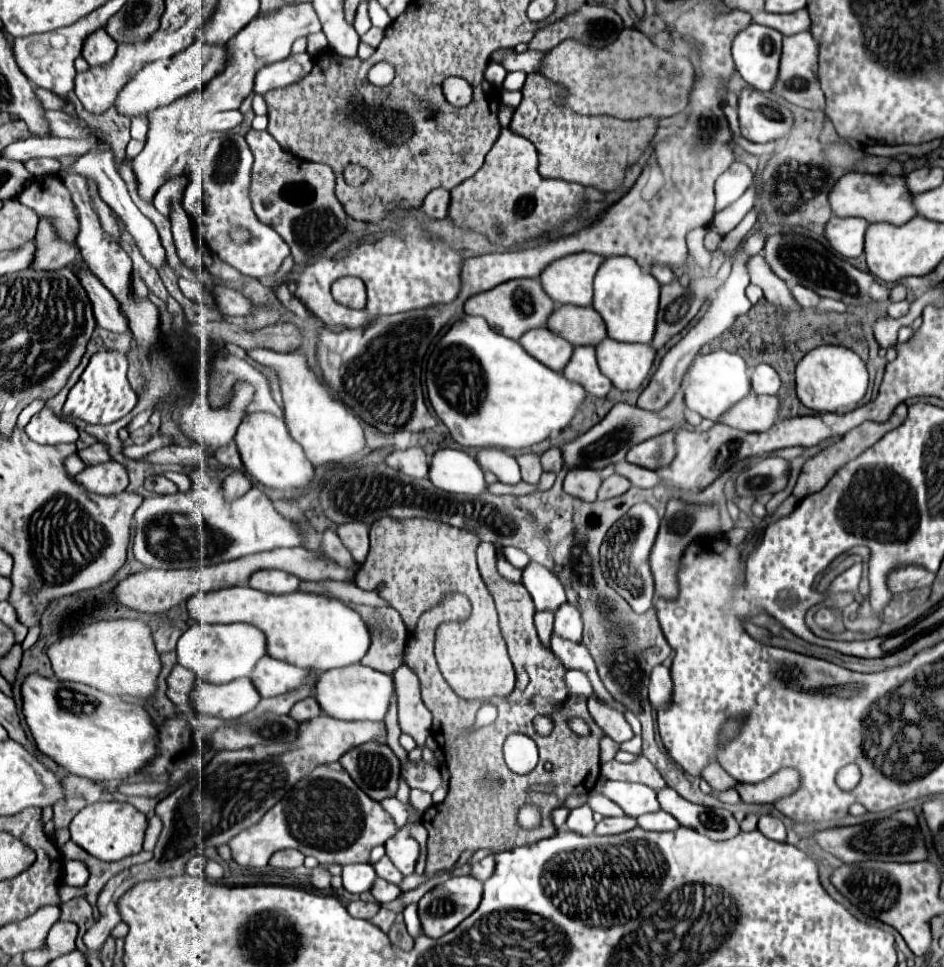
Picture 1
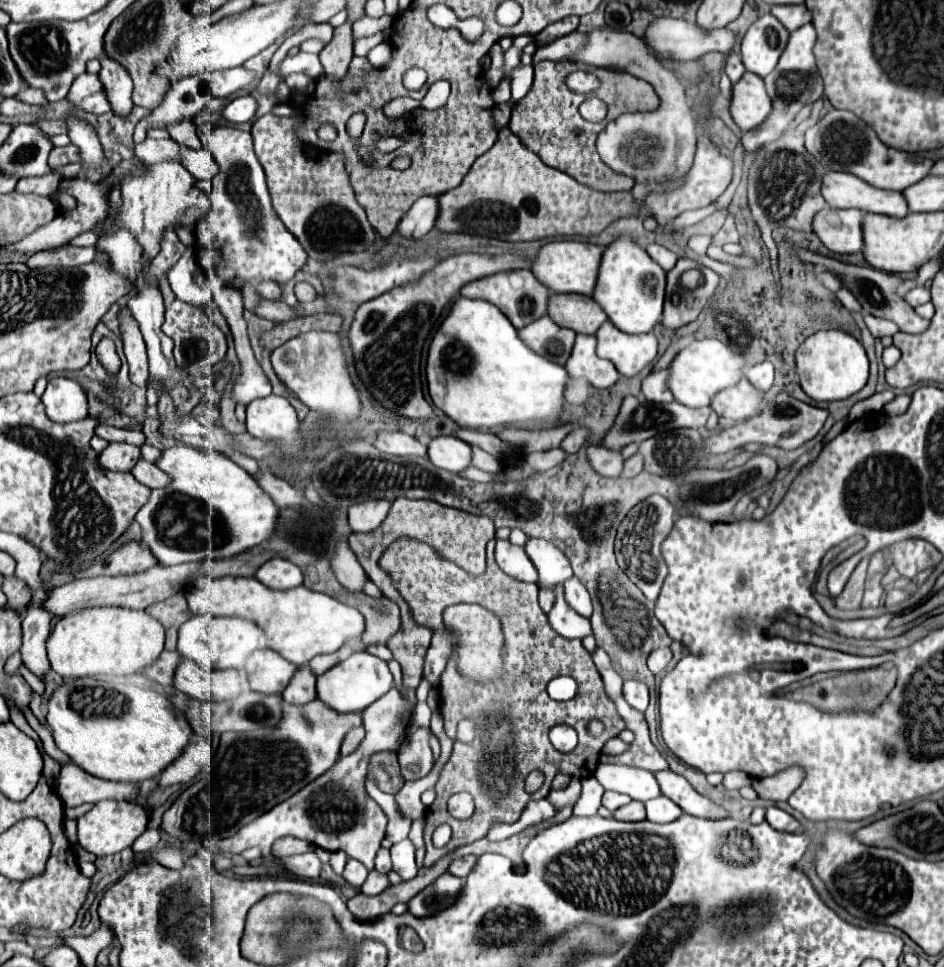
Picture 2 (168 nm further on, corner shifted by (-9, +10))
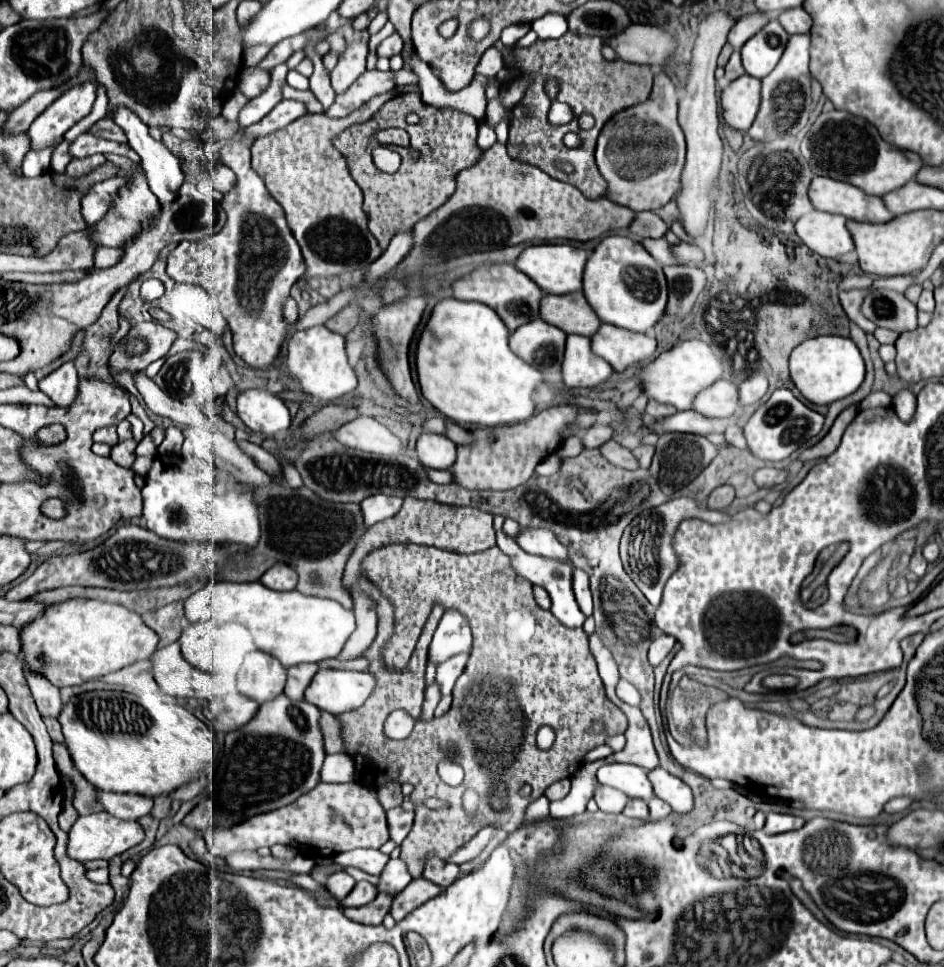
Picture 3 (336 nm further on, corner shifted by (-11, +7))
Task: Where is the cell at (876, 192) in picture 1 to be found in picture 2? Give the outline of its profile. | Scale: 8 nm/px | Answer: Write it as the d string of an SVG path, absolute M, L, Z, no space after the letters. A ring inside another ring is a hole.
M843 171L825 173L821 193L829 207L835 209L861 209L891 217L905 217L909 213L907 201L901 191L877 189L859 177Z

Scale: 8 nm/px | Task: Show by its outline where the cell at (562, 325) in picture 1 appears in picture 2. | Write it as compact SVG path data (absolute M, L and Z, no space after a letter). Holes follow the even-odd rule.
M553 293L549 299L549 317L557 325L583 335L595 335L597 329L609 319L593 297L577 293Z

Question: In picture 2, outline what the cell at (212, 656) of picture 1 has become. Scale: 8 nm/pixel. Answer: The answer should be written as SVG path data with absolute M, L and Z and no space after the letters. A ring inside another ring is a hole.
M195 615L179 627L177 651L195 661L201 669L237 669L259 649L265 647L263 631L249 619L237 615Z

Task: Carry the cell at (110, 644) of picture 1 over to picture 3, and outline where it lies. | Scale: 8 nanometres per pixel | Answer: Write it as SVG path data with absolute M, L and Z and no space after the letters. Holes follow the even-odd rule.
M71 598L71 600L63 600L47 606L47 612L43 612L39 618L35 618L33 622L21 628L19 640L21 640L21 654L29 670L39 672L47 680L51 680L51 684L57 688L77 686L87 680L95 680L109 672L121 670L133 662L147 660L159 644L159 636L149 626L145 626L139 614L131 612L121 604L87 600L87 598Z

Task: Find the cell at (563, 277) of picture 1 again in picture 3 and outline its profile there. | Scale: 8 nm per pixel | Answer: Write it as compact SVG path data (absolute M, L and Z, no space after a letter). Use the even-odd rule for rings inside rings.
M539 244L539 246L527 246L515 260L515 268L527 274L545 294L567 294L581 290L583 268L587 258L589 258L587 250L573 248L569 244Z

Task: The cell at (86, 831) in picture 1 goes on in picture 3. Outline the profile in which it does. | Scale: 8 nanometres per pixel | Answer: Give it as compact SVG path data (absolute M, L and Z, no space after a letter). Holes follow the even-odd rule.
M109 812L79 816L67 834L69 834L67 856L77 862L87 862L87 860L97 860L97 858L111 860L113 856L123 854L125 850L137 846L143 840L143 828L137 822L115 820L115 816L111 816Z

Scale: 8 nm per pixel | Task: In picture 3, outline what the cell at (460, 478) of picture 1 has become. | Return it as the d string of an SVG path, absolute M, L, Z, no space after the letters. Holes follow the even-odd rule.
M421 434L417 438L417 456L423 466L447 470L455 462L457 446L443 434Z

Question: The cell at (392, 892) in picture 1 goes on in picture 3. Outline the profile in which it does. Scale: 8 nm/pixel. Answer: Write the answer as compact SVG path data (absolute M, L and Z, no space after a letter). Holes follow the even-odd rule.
M357 882L353 890L341 900L341 908L359 908L369 904L377 896L375 886L371 882Z

